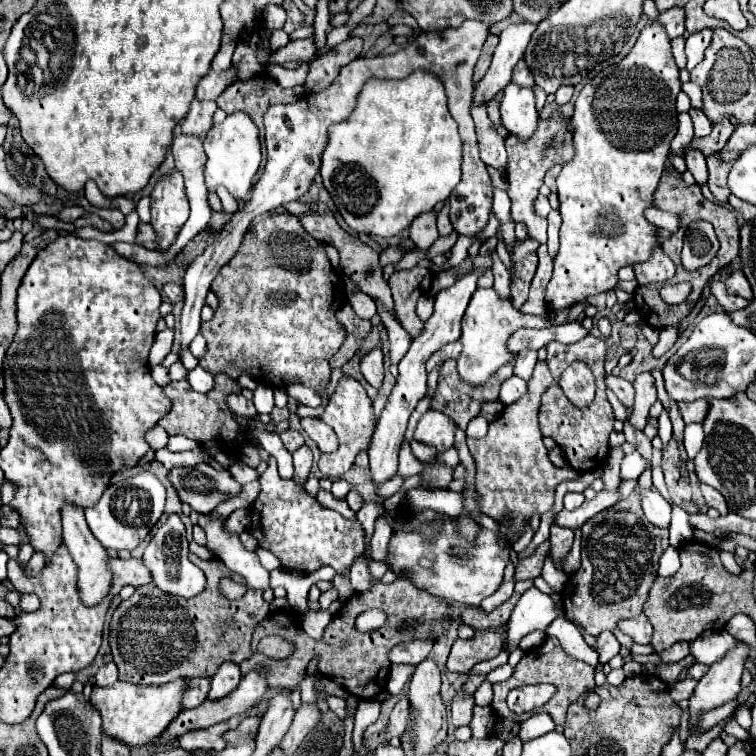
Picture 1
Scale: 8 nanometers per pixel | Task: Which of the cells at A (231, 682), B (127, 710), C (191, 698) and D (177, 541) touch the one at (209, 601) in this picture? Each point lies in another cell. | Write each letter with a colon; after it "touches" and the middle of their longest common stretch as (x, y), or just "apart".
A: touches (222, 663)
B: touches (152, 685)
C: touches (200, 676)
D: touches (181, 596)

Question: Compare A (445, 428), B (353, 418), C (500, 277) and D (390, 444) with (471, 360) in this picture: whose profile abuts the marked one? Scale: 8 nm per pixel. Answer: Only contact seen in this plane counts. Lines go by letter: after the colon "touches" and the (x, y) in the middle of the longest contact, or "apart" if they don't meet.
A: apart
B: apart
C: touches (499, 294)
D: touches (464, 313)

